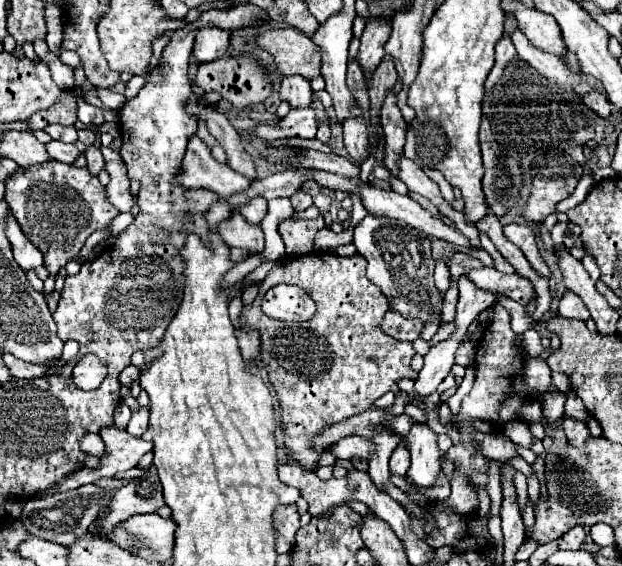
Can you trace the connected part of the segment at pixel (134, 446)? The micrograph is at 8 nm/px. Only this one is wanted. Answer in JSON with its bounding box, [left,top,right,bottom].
[95,426,153,478]

